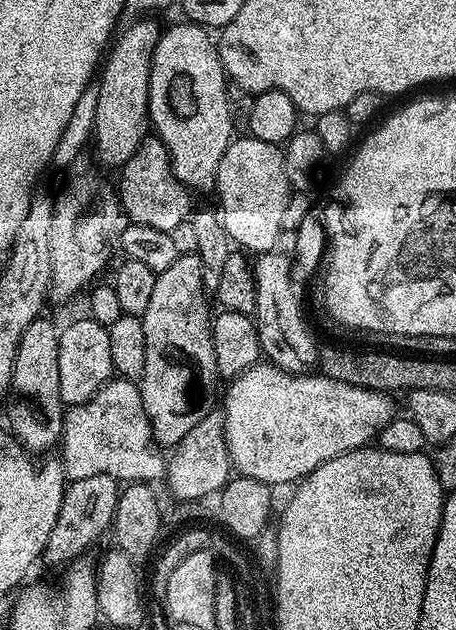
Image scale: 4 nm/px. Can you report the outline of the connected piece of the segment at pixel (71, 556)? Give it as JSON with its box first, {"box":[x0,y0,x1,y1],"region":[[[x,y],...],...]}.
{"box":[44,475,120,566],"region":[[[88,475],[88,479],[69,482],[64,491],[64,499],[60,503],[56,527],[52,527],[52,535],[46,544],[44,561],[50,565],[69,566],[86,555],[105,533],[107,536],[114,523],[119,492],[120,482],[112,475]]]}

